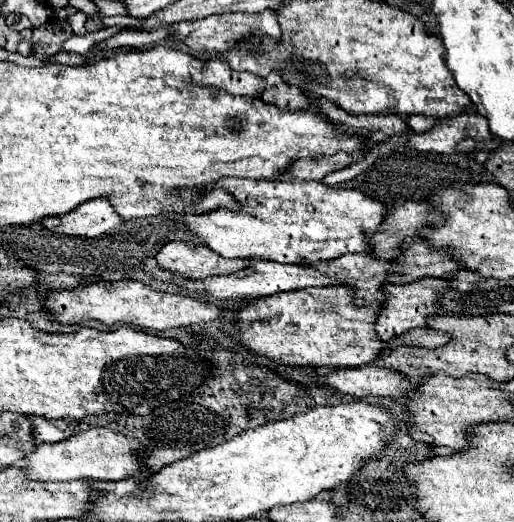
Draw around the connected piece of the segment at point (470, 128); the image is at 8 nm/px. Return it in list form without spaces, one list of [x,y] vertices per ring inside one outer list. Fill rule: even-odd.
[[[478,113],[444,117],[426,133],[414,133],[408,129],[408,139],[404,145],[400,145],[400,149],[452,153],[456,149],[456,143],[466,137],[472,137],[474,141],[488,141],[492,137],[488,121]]]

